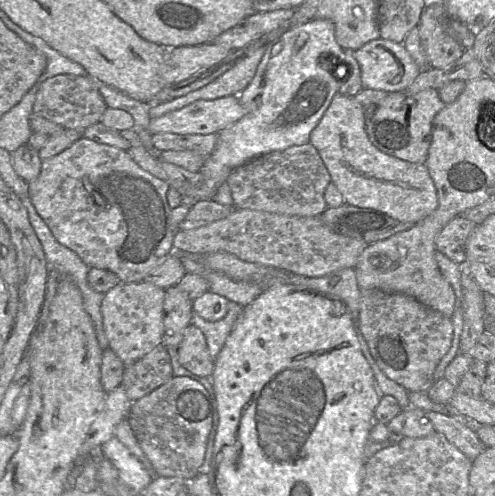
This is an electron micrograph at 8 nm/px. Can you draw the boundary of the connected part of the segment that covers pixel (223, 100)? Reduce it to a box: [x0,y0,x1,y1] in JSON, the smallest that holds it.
[150,95,246,134]

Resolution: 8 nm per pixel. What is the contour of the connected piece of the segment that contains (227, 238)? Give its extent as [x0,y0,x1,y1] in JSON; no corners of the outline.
[173,208,368,277]

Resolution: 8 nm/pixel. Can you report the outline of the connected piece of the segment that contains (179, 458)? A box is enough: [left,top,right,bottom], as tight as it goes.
[126,376,212,480]

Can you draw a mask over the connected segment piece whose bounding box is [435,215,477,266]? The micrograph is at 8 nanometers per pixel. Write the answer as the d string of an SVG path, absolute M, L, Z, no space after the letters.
M462 215L455 216L436 236L436 249L465 266L467 241L476 225Z

